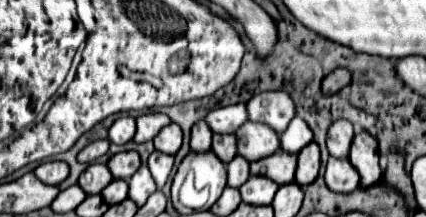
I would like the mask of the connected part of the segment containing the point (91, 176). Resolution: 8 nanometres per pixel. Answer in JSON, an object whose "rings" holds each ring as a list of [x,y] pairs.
{"rings":[[[92,163],[92,165],[88,165],[88,169],[80,175],[78,185],[80,185],[88,195],[94,195],[94,193],[100,193],[110,181],[112,181],[112,173],[108,171],[108,167],[106,167],[106,165]]]}

